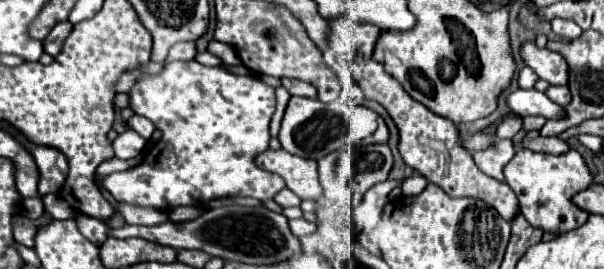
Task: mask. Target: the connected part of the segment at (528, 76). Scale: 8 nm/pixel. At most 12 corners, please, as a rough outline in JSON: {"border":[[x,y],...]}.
{"border":[[530,67],[520,71],[518,85],[532,89],[538,75]]}

